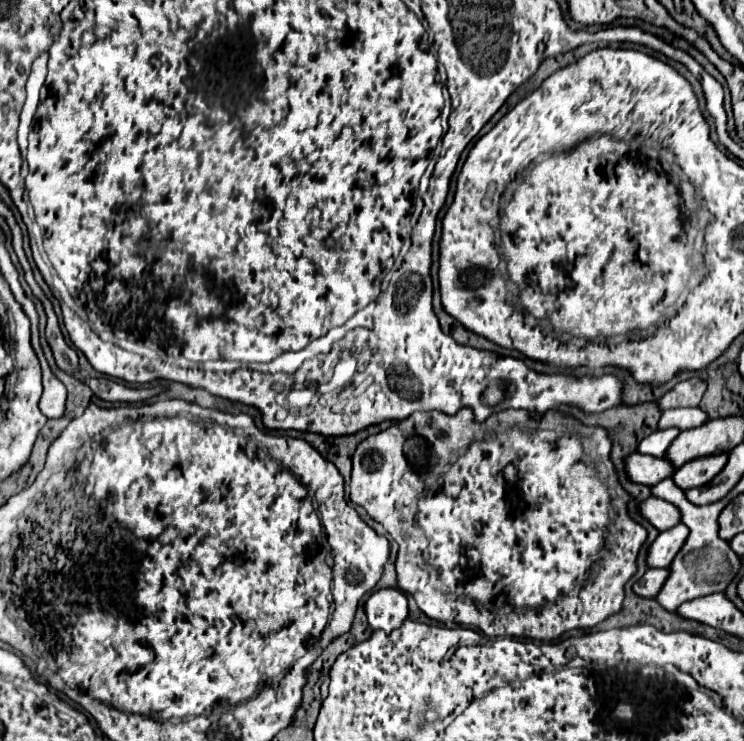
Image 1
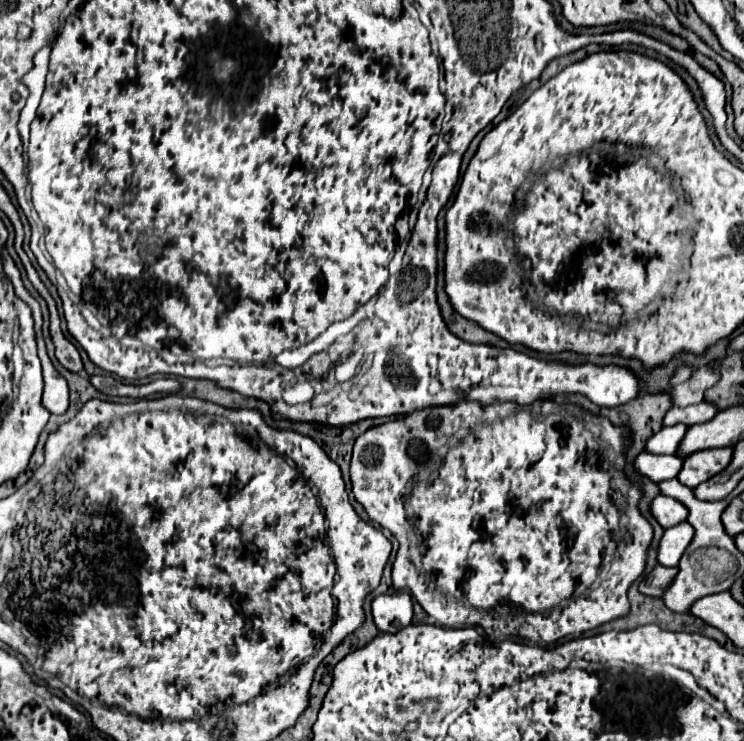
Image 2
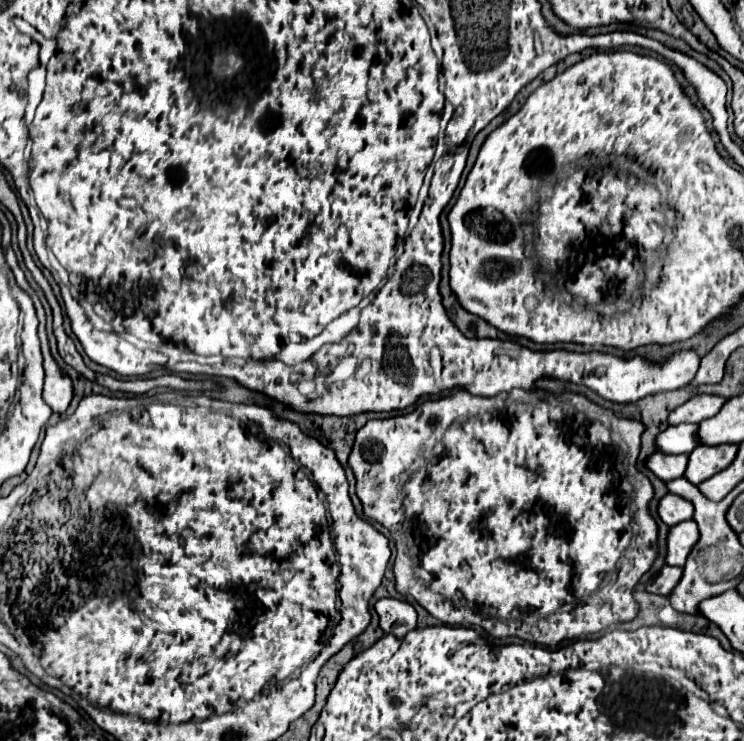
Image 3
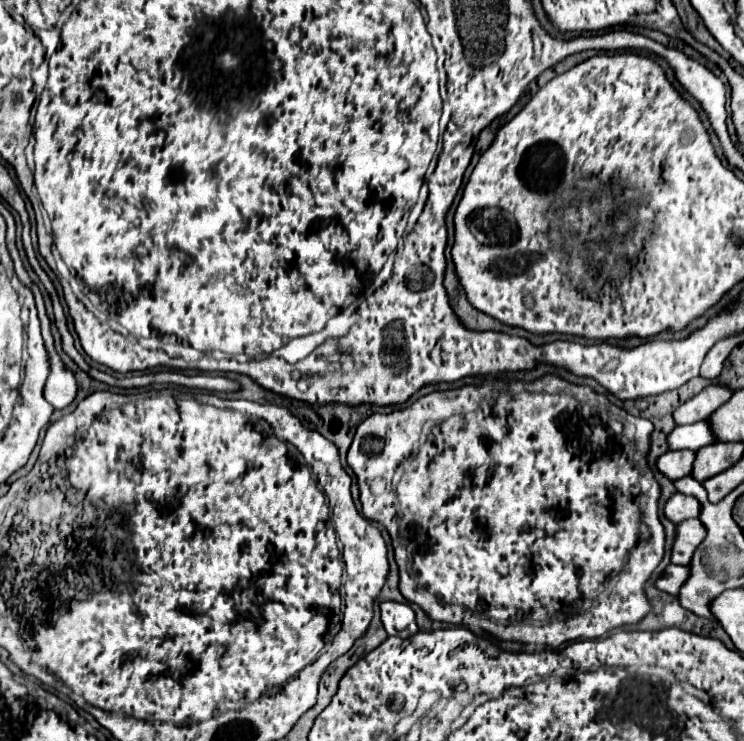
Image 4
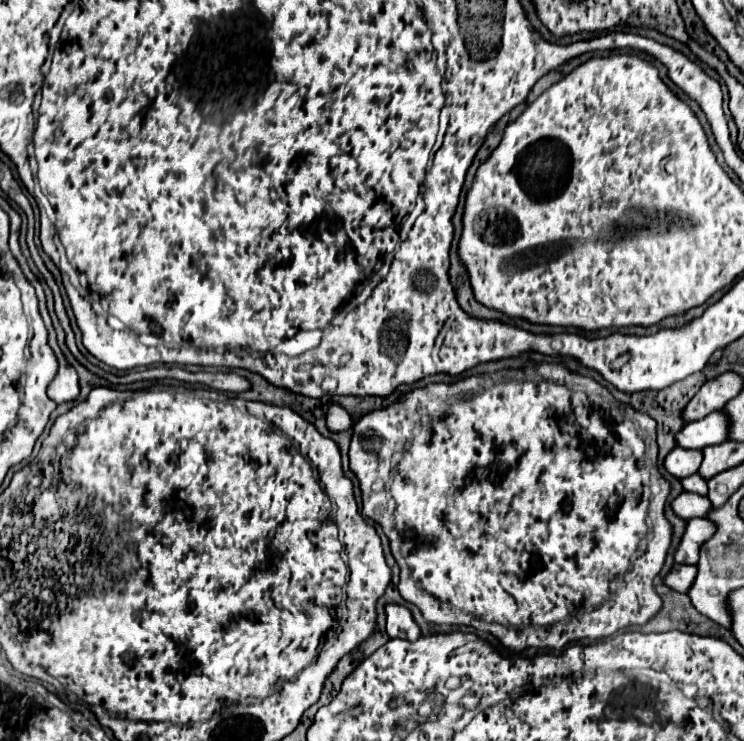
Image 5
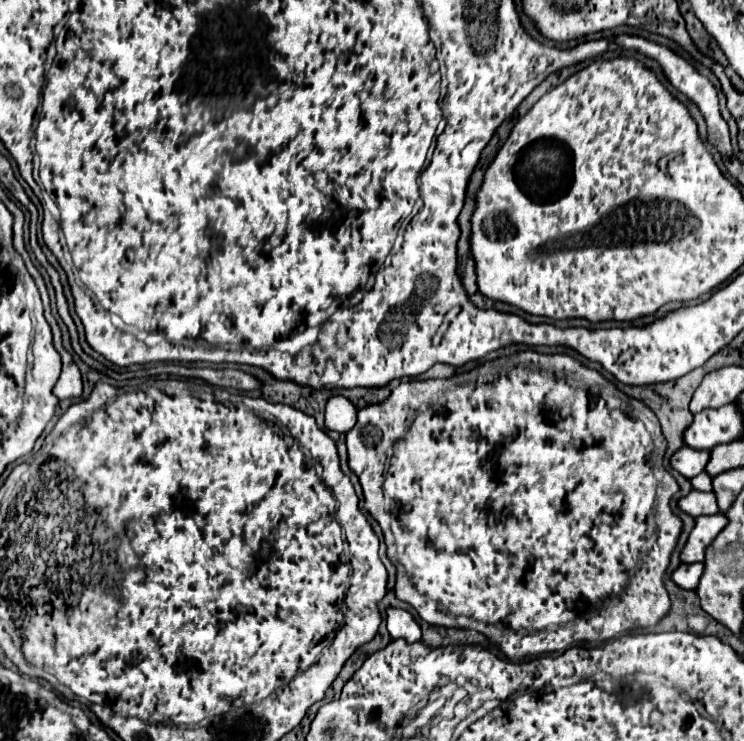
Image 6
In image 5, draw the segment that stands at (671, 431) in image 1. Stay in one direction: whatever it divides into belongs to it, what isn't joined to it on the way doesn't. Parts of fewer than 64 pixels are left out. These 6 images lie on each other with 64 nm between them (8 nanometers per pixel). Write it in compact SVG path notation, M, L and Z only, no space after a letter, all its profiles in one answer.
M720 410L702 420L684 424L676 434L676 446L686 449L702 450L724 440L728 440L728 418Z

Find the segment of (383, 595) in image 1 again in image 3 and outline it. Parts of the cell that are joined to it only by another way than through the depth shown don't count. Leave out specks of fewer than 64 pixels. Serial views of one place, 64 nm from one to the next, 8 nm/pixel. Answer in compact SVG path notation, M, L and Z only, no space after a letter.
M380 598L374 604L374 610L380 620L380 628L386 634L402 638L406 632L416 628L416 610L406 600L396 598Z

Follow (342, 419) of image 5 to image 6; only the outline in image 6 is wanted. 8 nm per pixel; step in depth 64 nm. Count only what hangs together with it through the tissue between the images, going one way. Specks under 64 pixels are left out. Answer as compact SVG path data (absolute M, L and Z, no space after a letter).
M332 396L325 408L325 427L336 432L348 432L356 424L356 408L344 396Z

